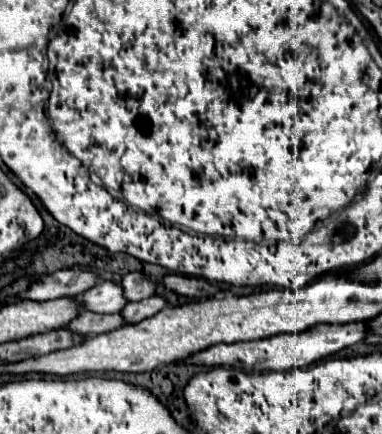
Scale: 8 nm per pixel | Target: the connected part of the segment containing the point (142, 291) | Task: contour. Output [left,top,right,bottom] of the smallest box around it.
[122,273,156,301]

